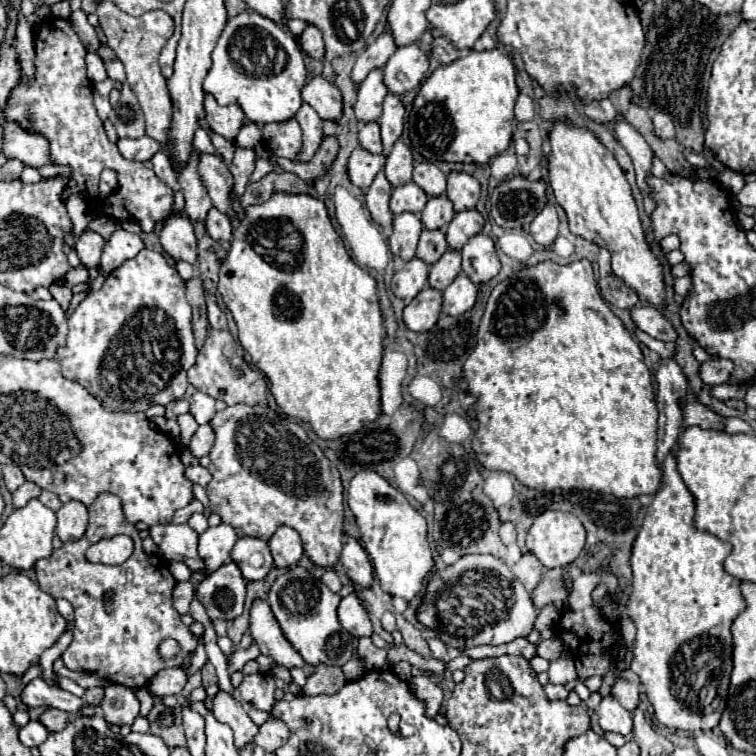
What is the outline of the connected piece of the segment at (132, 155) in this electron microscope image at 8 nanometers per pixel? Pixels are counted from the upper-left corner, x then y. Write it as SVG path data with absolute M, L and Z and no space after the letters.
M142 136L142 138L120 138L116 142L120 154L128 160L138 160L138 162L144 162L144 160L150 160L158 150L160 150L160 144L150 138L150 136Z

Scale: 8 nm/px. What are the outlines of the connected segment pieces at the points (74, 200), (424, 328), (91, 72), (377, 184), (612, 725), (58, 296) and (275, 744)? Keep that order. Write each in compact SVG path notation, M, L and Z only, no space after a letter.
M72 194L67 200L66 208L68 216L72 220L72 236L74 238L80 238L80 234L84 232L86 224L90 222L90 216L88 216L88 206L84 204L84 200L77 194Z
M424 288L404 308L404 324L412 332L428 332L438 322L440 306L442 306L442 294L434 288Z
M88 52L86 54L86 66L88 66L88 76L92 82L102 82L106 78L106 70L104 70L104 62L98 54Z
M384 172L376 174L372 186L366 192L366 206L370 210L370 216L376 224L380 224L384 228L384 234L390 234L392 228L392 212L388 208L392 196L392 184L386 180Z
M604 696L600 706L596 708L596 714L600 718L602 730L618 732L622 736L632 732L632 714L626 712L626 708L622 708L622 704L614 696Z
M52 284L48 290L54 296L54 300L66 310L68 304L70 304L70 300L72 300L72 290L68 286L60 286L60 284Z
M268 718L260 726L258 734L254 736L254 744L256 746L262 746L266 752L274 752L276 748L280 748L288 740L288 736L290 736L288 734L288 728L286 728L286 724L282 720Z

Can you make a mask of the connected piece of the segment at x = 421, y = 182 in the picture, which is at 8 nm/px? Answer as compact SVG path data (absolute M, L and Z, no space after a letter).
M422 162L414 166L414 182L426 192L426 196L442 196L446 192L446 176L436 164Z

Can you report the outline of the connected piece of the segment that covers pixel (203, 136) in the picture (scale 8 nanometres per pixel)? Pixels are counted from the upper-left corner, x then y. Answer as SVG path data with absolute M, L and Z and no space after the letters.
M199 128L193 138L193 146L199 152L214 153L214 147L211 143L209 134L206 130Z

